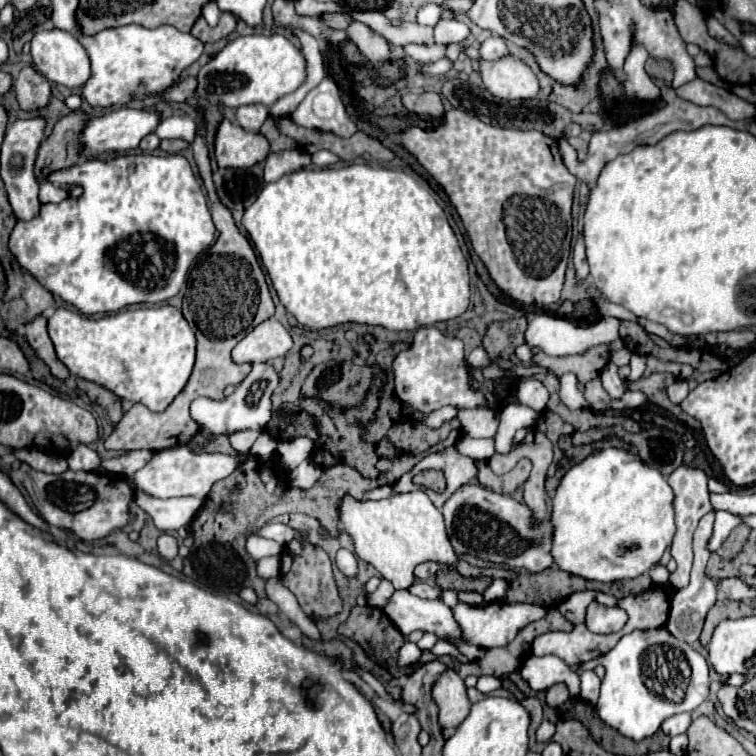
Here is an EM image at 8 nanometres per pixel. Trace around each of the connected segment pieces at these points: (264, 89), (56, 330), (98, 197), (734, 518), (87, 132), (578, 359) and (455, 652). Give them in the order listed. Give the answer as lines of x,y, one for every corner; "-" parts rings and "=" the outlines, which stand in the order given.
239,36
229,40
197,74
197,96
209,104
239,108
245,104
271,106
305,80
305,58
285,36
=
169,304
121,310
99,320
59,308
49,318
49,336
55,344
57,358
73,376
105,386
117,398
143,404
151,412
163,412
175,400
195,366
195,334
181,310
=
137,154
137,156
117,156
113,160
87,160
77,166
71,166
67,170
51,173
46,181
55,185
79,185
85,188
85,192
79,198
59,202
59,204
43,204
39,216
35,216
29,222
17,222
17,226
11,232
9,250
19,262
23,270
27,270
43,288
47,288
51,294
63,298
67,304
73,304
83,314
105,314
105,312
117,312
131,304
163,304
169,298
173,298
181,288
186,286
188,271
198,256
205,252
213,240
215,240
215,226
211,222
211,214
207,208
205,194
191,170
191,164
181,154
171,156
153,156
153,154
=
717,510
715,513
715,526
713,526
713,534
707,542
707,550
709,552
717,552
721,548
721,544
725,542
725,538
729,536
729,532
739,526
743,522
743,516
733,514
733,512
725,512
725,510
=
119,108
113,112
105,112
101,116
93,116
85,122
79,134
79,144
83,146
81,156
95,158
105,152
133,150
139,146
143,136
147,136
157,128
157,124
159,124
159,112
145,112
145,110
133,110
133,108
=
605,344
593,346
583,354
561,356
561,358
549,356
541,350
533,350
533,364
547,368
557,378
561,378
565,372
573,372
573,374
577,374
581,384
587,384
589,380
597,378
599,372
603,370
603,366
607,364
607,358
609,358
609,348
=
439,640
435,646
433,646
433,650
431,650
435,656
451,656
453,660
457,660
457,662
461,662
461,664
465,664
467,662
467,656
465,654
461,654
459,652
459,648
453,644
453,642
445,642
445,640

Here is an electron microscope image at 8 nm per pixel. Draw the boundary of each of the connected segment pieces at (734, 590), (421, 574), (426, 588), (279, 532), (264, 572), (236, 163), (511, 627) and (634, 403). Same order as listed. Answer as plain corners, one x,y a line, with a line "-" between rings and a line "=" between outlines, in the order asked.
739,578
719,580
717,588
719,588
719,596
721,598
729,598
729,600
753,600
755,598
755,590
749,588
=
423,562
423,564
419,564
419,566
415,568
415,576
417,576
419,580
431,578
431,576
435,576
435,572
437,572
437,562
=
415,582
411,588
409,588
411,594
419,596
419,598
429,598
429,600
435,600
435,598
441,598
441,590
437,586
431,586
431,584
425,584
425,582
=
267,524
267,526
261,526
257,532
257,536
263,536
263,538
269,538
269,540
275,540
279,544
287,544
289,540
293,538
301,538
299,532
291,530
289,526
285,524
=
279,556
261,558
257,562
257,576
263,578
263,580
269,580
273,576
279,576
=
227,118
221,120
215,134
215,158
219,168
249,168
269,154
269,142
261,134
243,130
231,124
=
495,600
495,602
489,602
485,606
471,606
471,604
459,602
453,608
453,614
455,614
461,630
465,630
465,638
469,638
471,644
481,646
481,648
505,646
505,642
511,642
521,628
525,628
531,622
545,618
547,612
549,612
549,608
541,606
541,604
525,604
525,602
509,604
505,600
501,600
501,602
=
625,392
621,400
613,400
613,410
629,410
639,408
647,402
647,396
643,392

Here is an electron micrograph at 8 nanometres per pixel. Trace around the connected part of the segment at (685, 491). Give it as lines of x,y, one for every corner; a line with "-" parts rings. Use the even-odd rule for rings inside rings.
679,466
677,470
673,470
667,478
669,486
673,488
675,500
673,500
673,508
675,508
675,524
677,524
677,532
671,544
671,558
677,562
677,570
669,574
669,582
667,586
671,586
673,590
681,590
689,584
689,572
691,572
691,564
693,564
693,548
691,548
691,540
693,540
693,532
697,528
697,522
703,514
707,514
711,508
709,502
709,490
707,490
707,476
703,470
699,468
689,468
689,466

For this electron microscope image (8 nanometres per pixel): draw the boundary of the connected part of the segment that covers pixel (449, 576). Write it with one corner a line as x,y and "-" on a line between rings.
441,566
437,576
435,576
435,584
441,590
473,590
473,592
485,592
491,584
491,578
465,578
461,576
455,568
449,566

